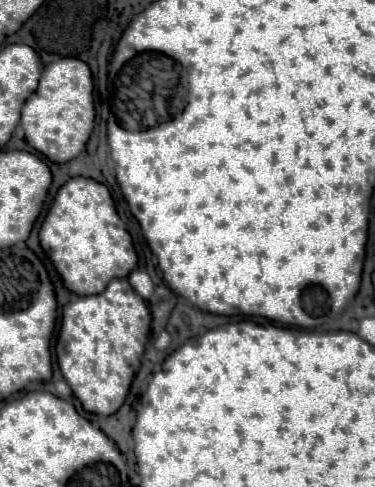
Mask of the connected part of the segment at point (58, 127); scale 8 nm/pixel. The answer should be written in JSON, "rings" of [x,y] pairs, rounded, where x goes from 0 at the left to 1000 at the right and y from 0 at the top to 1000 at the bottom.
{"rings":[[[165,119],[117,140],[101,185],[69,205],[59,222],[59,263],[69,271],[69,287],[85,304],[128,320],[139,333],[171,337],[203,324],[251,263],[251,168],[240,136],[208,119]]]}

